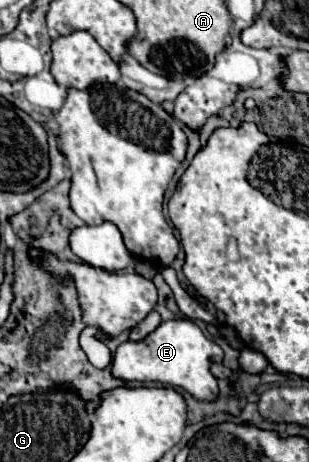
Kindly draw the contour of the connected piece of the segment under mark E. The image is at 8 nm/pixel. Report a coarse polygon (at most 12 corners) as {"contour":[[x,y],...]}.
{"contour":[[162,322],[120,344],[112,374],[218,396],[222,348],[196,322]]}

